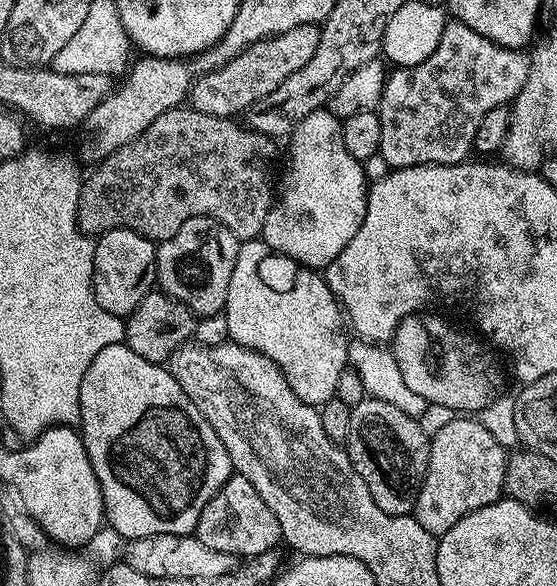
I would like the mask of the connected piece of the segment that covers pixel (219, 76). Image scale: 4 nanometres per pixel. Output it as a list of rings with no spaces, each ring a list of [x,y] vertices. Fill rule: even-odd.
[[[314,23],[297,25],[297,29],[289,29],[271,39],[263,39],[259,43],[249,45],[240,55],[233,57],[223,67],[215,71],[200,74],[191,86],[189,106],[197,113],[205,113],[213,117],[230,119],[246,112],[257,101],[269,97],[285,77],[297,73],[301,65],[309,62],[309,57],[317,53],[317,41],[320,28]]]

